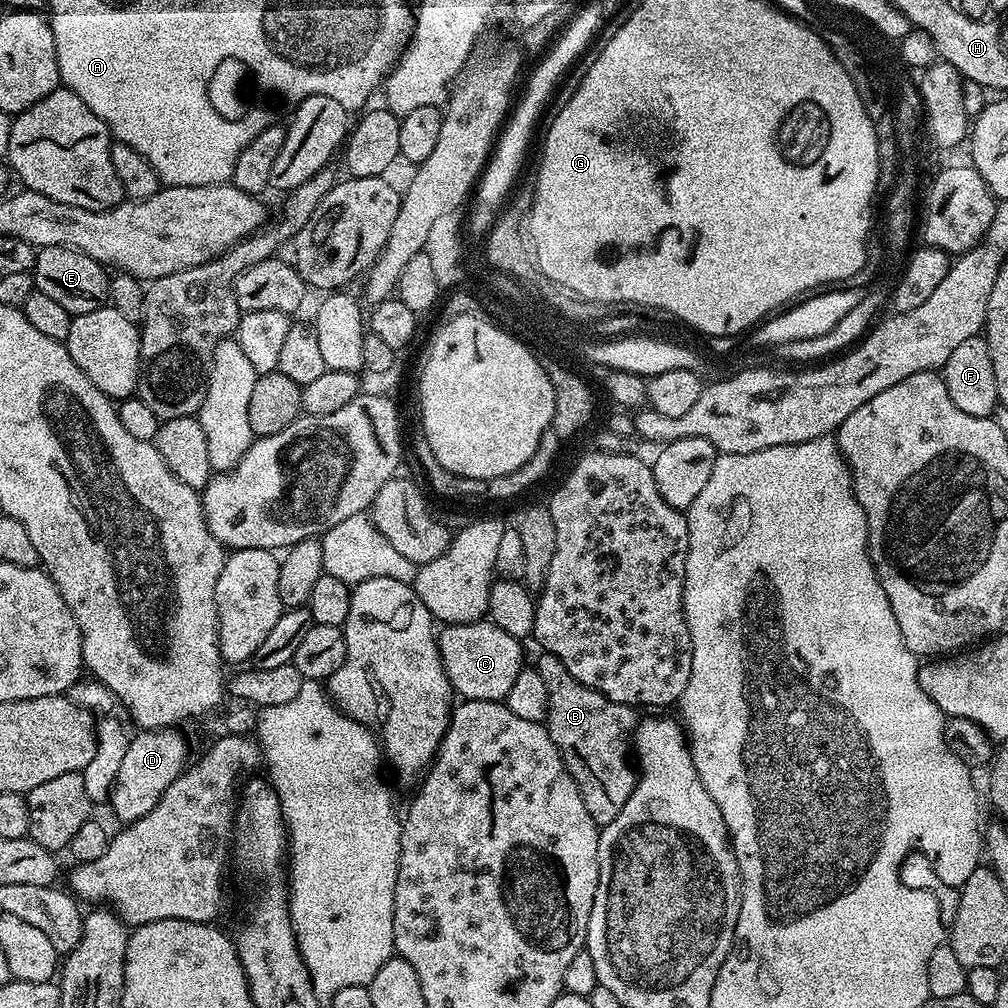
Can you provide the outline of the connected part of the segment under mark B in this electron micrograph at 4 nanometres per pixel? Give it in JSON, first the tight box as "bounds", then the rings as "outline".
{"bounds":[534,651,638,826],"outline":[[[541,651],[539,655],[540,657],[534,660],[534,666],[538,674],[542,674],[542,682],[546,682],[548,695],[546,727],[550,738],[560,752],[566,770],[574,778],[582,794],[582,802],[586,802],[586,810],[590,810],[590,818],[594,818],[597,826],[614,822],[614,818],[622,814],[622,806],[626,806],[638,779],[637,769],[630,759],[630,741],[638,723],[637,709],[630,704],[614,702],[598,690],[578,682],[578,678],[574,678],[574,674],[570,674],[570,670],[566,670],[566,666],[562,666],[562,662],[554,654]]]}

